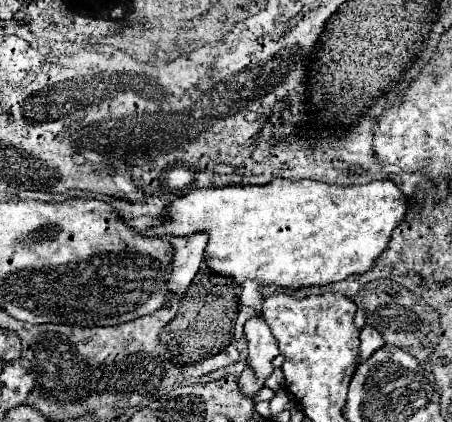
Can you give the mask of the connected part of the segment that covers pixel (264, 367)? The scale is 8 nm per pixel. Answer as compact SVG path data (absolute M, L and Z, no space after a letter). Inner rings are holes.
M256 314L246 322L244 334L248 338L248 370L240 374L238 382L242 394L252 398L264 386L264 380L272 374L272 360L280 352L278 340L272 336L262 314Z

